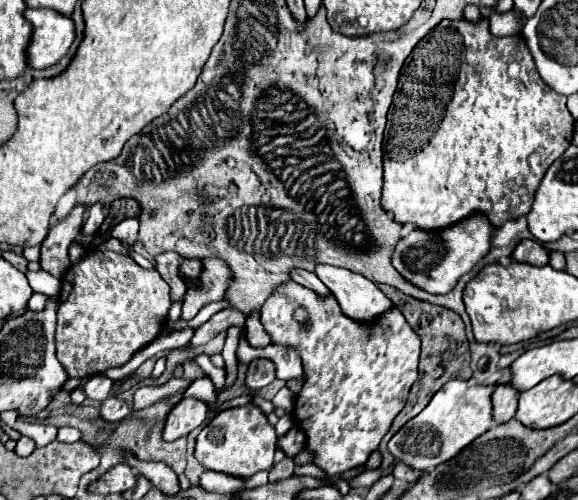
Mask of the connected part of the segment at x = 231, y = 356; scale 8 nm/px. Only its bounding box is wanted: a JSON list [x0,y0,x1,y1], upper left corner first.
[223,327,241,389]

